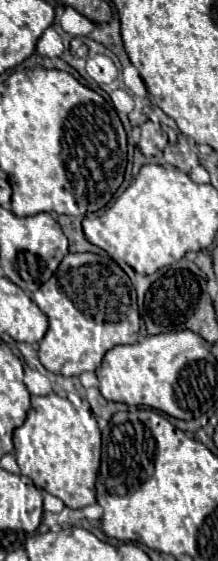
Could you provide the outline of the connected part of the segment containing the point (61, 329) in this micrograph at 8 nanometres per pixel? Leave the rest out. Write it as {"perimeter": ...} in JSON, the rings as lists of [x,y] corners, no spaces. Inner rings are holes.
{"perimeter":[[[68,254],[52,278],[32,294],[32,300],[50,322],[46,336],[40,340],[38,356],[44,368],[54,374],[80,376],[82,372],[94,372],[112,346],[138,340],[136,290],[126,272],[108,256]]]}

